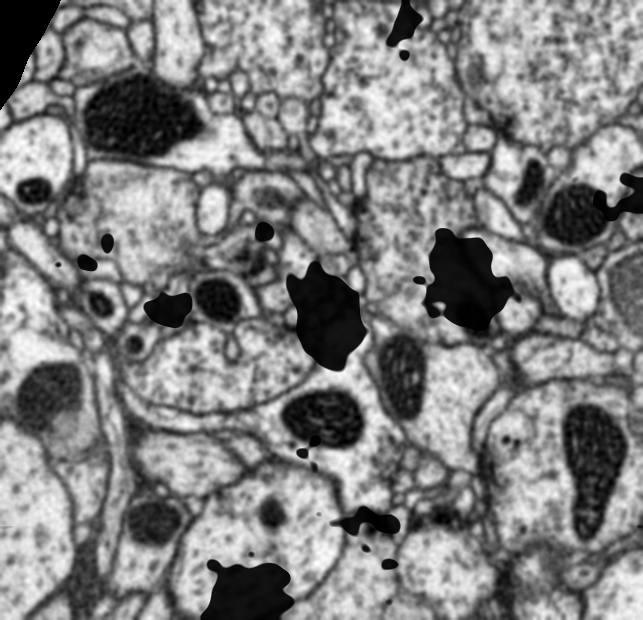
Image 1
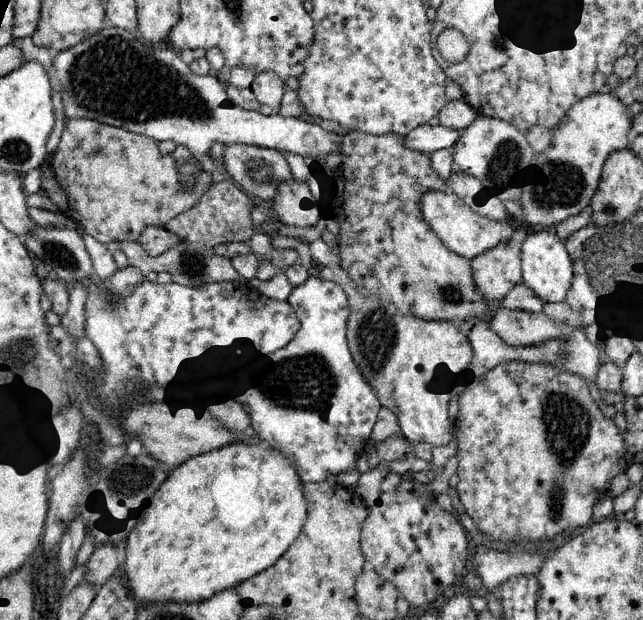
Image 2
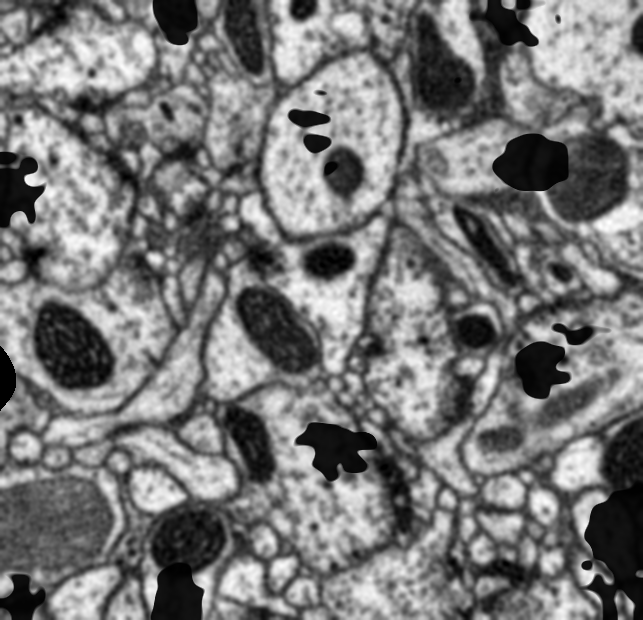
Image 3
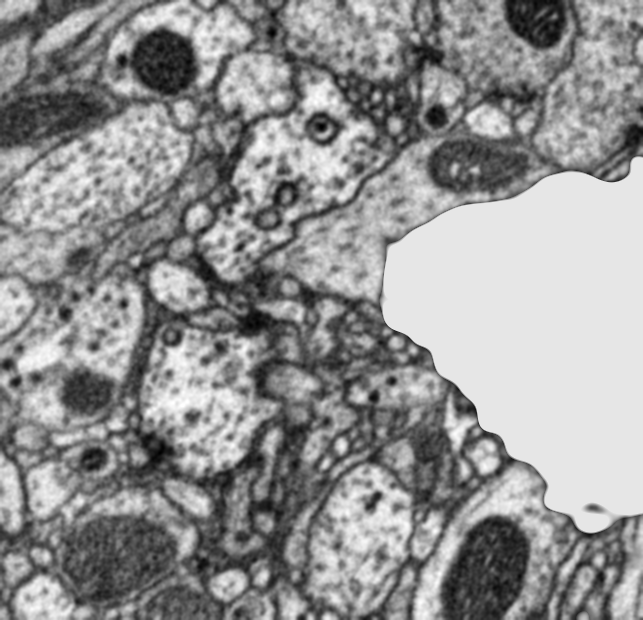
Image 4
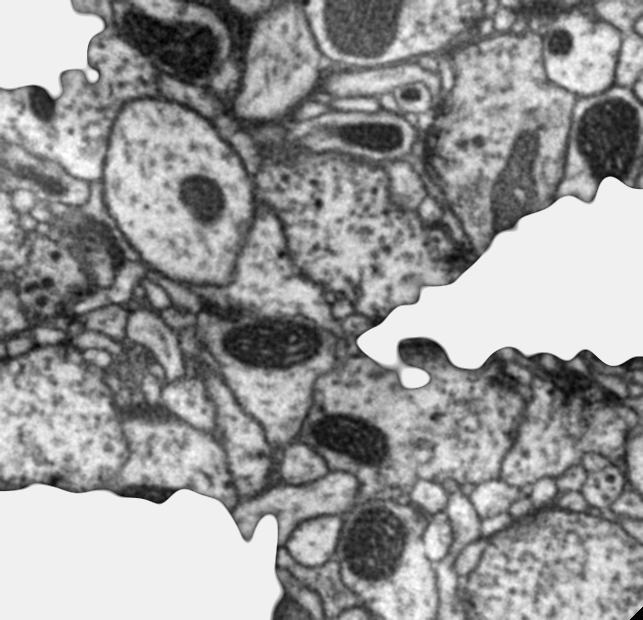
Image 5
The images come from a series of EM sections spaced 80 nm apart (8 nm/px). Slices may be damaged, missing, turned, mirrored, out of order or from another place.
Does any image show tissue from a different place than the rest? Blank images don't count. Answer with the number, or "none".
4

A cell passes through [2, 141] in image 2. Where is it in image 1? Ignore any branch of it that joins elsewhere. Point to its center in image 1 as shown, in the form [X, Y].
[31, 162]

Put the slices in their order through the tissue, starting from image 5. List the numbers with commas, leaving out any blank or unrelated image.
5, 3, 1, 2

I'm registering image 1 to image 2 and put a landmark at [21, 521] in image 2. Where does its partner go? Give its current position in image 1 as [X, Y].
[54, 559]

